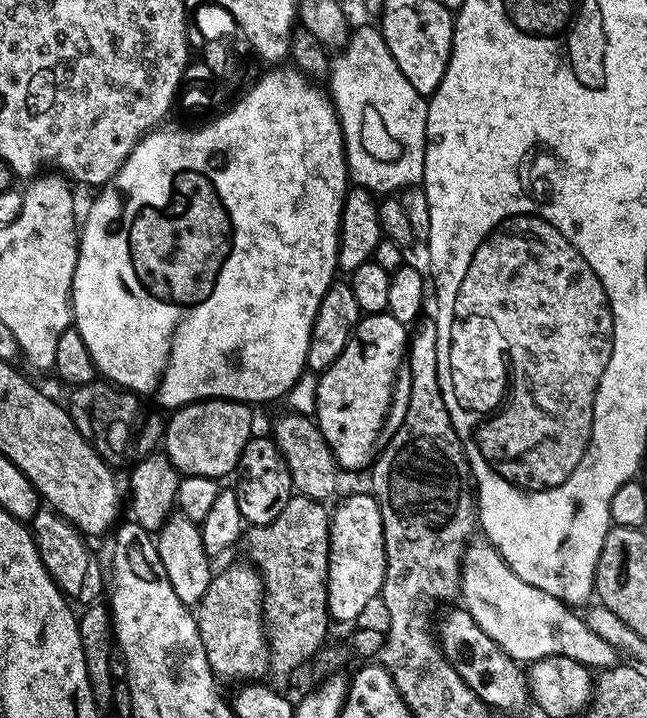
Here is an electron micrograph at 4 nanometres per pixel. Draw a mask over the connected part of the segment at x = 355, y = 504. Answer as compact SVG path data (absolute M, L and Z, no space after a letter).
M367 491L356 492L348 496L336 512L331 513L328 525L328 615L333 621L356 620L368 608L372 599L379 597L384 591L386 578L386 546L384 545L384 527L380 504L376 497Z

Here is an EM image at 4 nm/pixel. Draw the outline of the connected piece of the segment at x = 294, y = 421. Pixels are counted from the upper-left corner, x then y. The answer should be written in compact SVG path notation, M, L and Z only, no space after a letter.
M291 410L285 413L285 416L277 418L276 425L270 429L270 435L282 450L284 461L290 470L293 489L299 495L310 497L311 500L328 502L328 499L335 494L342 475L332 448L326 442L319 424L311 415Z

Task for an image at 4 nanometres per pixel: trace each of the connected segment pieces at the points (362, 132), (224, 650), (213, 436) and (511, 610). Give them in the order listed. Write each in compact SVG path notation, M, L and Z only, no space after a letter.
M372 26L355 32L351 33L350 39L343 45L344 53L336 57L333 55L330 60L330 99L336 115L340 117L340 129L344 131L348 175L353 185L367 188L373 194L396 194L405 188L419 185L424 179L428 100L421 92L414 90L402 70L398 70L398 64L394 62L379 27Z
M251 563L232 564L215 573L195 609L196 629L200 632L206 658L221 681L260 682L270 672L268 634L264 631L264 582Z
M196 400L177 408L167 417L162 451L184 476L205 476L219 481L237 471L240 455L254 435L249 405L239 400Z
M473 538L468 541L464 557L460 560L460 594L463 607L478 624L501 647L502 651L517 662L541 660L547 656L565 656L574 658L580 664L585 664L589 670L611 668L617 663L618 651L610 642L598 638L590 626L586 626L583 615L575 616L569 605L563 604L558 598L546 594L538 586L530 586L530 582L522 582L514 570L502 558L499 550L487 538Z

